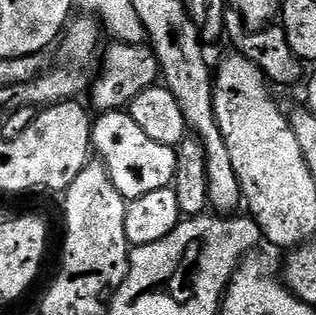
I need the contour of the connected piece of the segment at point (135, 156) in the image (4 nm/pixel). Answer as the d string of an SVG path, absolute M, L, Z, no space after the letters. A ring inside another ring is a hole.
M127 111L105 112L95 117L92 125L92 146L99 163L106 166L118 194L126 202L142 198L154 190L173 187L176 178L176 149L154 142L138 127Z

